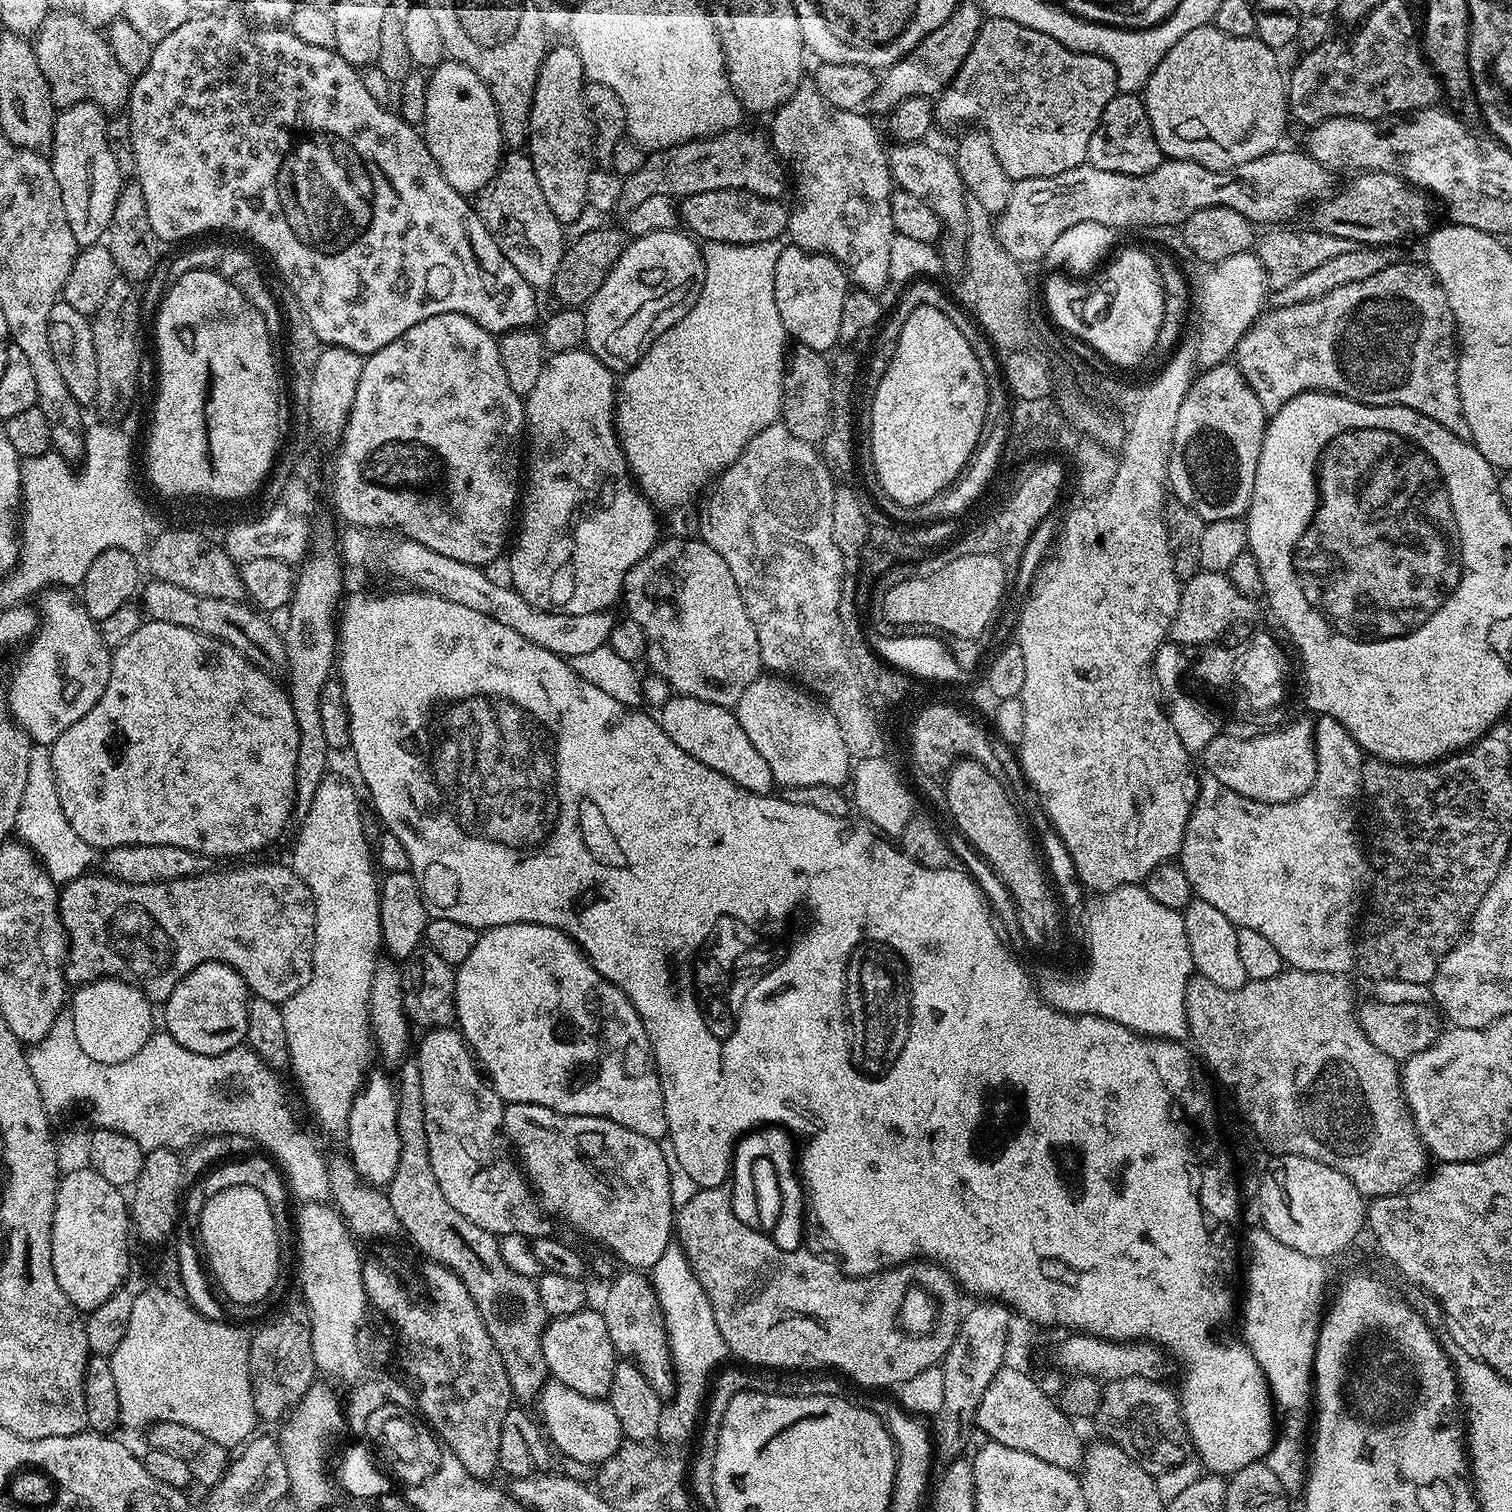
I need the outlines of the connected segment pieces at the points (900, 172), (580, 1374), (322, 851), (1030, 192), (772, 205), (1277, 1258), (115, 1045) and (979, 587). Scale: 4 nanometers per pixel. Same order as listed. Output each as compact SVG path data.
M928 142L915 144L893 143L887 149L888 168L892 172L892 179L899 187L904 188L914 198L922 198L934 210L934 214L945 224L952 224L955 220L963 221L966 213L964 202L966 192L960 183L960 175L956 169L955 159L936 148L931 148Z
M585 1306L581 1312L549 1319L540 1337L542 1354L546 1358L546 1366L552 1380L562 1382L570 1386L570 1390L578 1390L578 1394L586 1394L595 1400L607 1397L618 1355L614 1343L610 1342L606 1318L600 1310Z
M325 778L318 786L314 794L314 802L310 802L310 810L302 817L300 823L300 833L296 836L296 845L292 848L292 860L290 867L310 886L314 906L316 907L316 925L314 926L314 962L312 963L312 973L310 982L294 994L282 1005L284 1010L284 1022L286 1028L286 1042L288 1043L288 1064L292 1072L296 1075L296 1080L300 1083L300 1092L304 1095L304 1100L308 1103L310 1111L316 1115L316 1120L320 1124L325 1124L328 1128L343 1129L348 1123L348 1111L356 1093L359 1092L361 1084L366 1079L366 1069L368 1064L368 1050L371 1051L372 1044L370 1041L370 1025L368 1022L368 1003L370 1002L370 986L374 982L374 970L378 963L376 951L381 951L380 943L380 885L377 869L374 867L373 857L370 855L370 840L364 837L364 824L360 821L360 796L356 793L357 785L355 783L347 784L344 780L332 780Z
M1277 150L1262 158L1254 158L1254 162L1242 162L1242 166L1215 172L1198 162L1189 160L1165 159L1150 174L1145 176L1127 176L1114 174L1106 170L1098 170L1090 163L1079 164L1074 170L1066 170L1057 176L1046 178L1026 178L1015 181L1012 185L1010 200L995 217L994 229L998 242L1002 242L1002 250L1010 254L1020 265L1029 266L1035 260L1043 261L1050 246L1057 241L1064 230L1075 226L1078 222L1100 222L1117 230L1137 228L1143 230L1167 224L1183 225L1198 210L1206 210L1210 206L1226 206L1230 210L1238 210L1257 226L1276 226L1288 222L1292 215L1305 206L1321 199L1329 191L1329 173L1307 151L1284 152Z
M727 188L685 196L679 201L678 207L683 227L697 241L714 244L757 244L771 240L774 234L783 233L787 229L786 208L780 203L779 199L767 200L765 196L744 192L741 188Z
M1255 1226L1242 1236L1242 1252L1248 1255L1248 1269L1244 1272L1244 1336L1242 1342L1254 1354L1258 1366L1262 1366L1264 1377L1268 1380L1268 1389L1277 1409L1284 1411L1284 1437L1273 1443L1268 1452L1266 1462L1270 1470L1282 1482L1289 1494L1296 1494L1303 1489L1306 1475L1306 1420L1304 1411L1309 1411L1313 1399L1312 1363L1316 1357L1316 1333L1318 1317L1326 1304L1328 1288L1328 1264L1318 1258L1310 1258L1310 1254L1302 1254L1278 1242L1274 1234L1270 1234L1263 1226Z
M105 978L81 984L73 992L76 993L70 996L70 1015L74 1034L78 1038L78 1046L82 1046L94 1062L126 1062L126 1058L134 1058L134 1054L138 1054L138 1050L142 1050L142 1045L152 1036L154 1004L140 988L121 980Z
M966 554L950 565L924 578L903 584L887 597L887 618L892 622L929 623L939 633L949 637L980 638L987 630L992 615L1000 608L1006 585L1003 580L1003 566L997 556L990 554Z

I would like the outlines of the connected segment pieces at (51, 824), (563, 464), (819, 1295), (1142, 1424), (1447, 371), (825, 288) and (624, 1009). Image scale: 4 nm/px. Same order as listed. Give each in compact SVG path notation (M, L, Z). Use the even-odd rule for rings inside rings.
M33 744L30 750L26 789L18 808L14 830L17 839L32 849L57 884L68 883L91 869L89 867L96 856L96 850L75 834L65 811L62 810L53 772L52 749L47 744Z
M577 350L551 353L545 359L542 374L538 374L534 390L524 400L527 484L518 512L520 533L517 536L515 533L508 561L512 587L530 606L542 611L611 609L611 604L621 599L626 574L661 539L662 533L656 525L658 513L636 487L616 437L617 395L618 380L612 369L593 352Z
M727 1183L693 1193L675 1213L674 1236L698 1282L702 1282L706 1298L710 1298L714 1322L718 1322L725 1346L733 1357L745 1360L745 1365L757 1369L837 1368L864 1388L895 1389L916 1374L939 1365L950 1346L954 1346L962 1315L962 1289L939 1264L919 1259L869 1276L850 1276L812 1252L787 1252L771 1235L763 1236L758 1229L751 1228L747 1219L734 1214L732 1190ZM913 1285L928 1292L936 1305L935 1323L920 1335L909 1335L898 1327L900 1303Z
M1122 1378L1109 1380L1100 1393L1100 1405L1094 1417L1094 1425L1103 1439L1126 1450L1142 1470L1158 1477L1166 1470L1189 1459L1193 1451L1188 1427L1180 1413L1177 1393L1167 1388L1167 1383L1146 1378Z
M1397 262L1386 270L1374 274L1374 278L1366 278L1362 282L1354 282L1350 286L1338 286L1338 290L1330 290L1328 294L1322 294L1320 298L1314 298L1310 302L1298 302L1294 306L1282 306L1272 308L1257 316L1248 332L1238 342L1234 353L1234 363L1242 378L1254 390L1258 396L1258 402L1264 407L1265 413L1274 414L1290 398L1294 398L1303 392L1332 392L1336 396L1345 396L1354 402L1373 404L1374 406L1402 406L1438 422L1438 426L1446 426L1450 434L1454 434L1463 440L1471 440L1470 426L1464 417L1462 410L1462 398L1458 390L1458 337L1456 335L1456 319L1450 310L1450 302L1446 302L1446 290L1438 282L1438 278L1429 270L1427 263L1403 264Z
M789 243L787 246L781 247L780 253L778 254L778 266L774 266L774 302L778 306L778 318L782 318L782 326L784 327L785 333L789 337L793 336L793 341L796 344L804 344L810 350L818 350L825 354L831 353L831 348L834 349L839 345L840 342L840 326L842 324L842 302L846 302L850 291L850 281L848 279L848 273L845 272L844 268L834 258L829 256L823 256L821 252L808 252L804 248L798 247L794 243Z
M522 923L507 924L481 931L478 942L470 953L470 958L466 958L466 962L462 962L456 968L455 1023L458 1025L458 1031L464 1035L464 1043L468 1045L486 1076L488 1071L487 1079L492 1088L501 1100L508 1104L537 1104L560 1112L563 1116L601 1116L610 1122L618 1122L618 1126L626 1126L626 1130L634 1130L634 1134L642 1134L657 1142L667 1137L668 1123L662 1098L662 1086L656 1073L656 1060L652 1056L646 1026L642 1026L642 1018L638 1018L638 1010L634 1010L625 992L618 985L602 978L598 970L594 970L594 966L584 955L584 949L568 933L554 926Z

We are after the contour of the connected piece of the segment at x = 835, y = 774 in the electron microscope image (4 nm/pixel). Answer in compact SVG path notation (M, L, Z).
M761 674L746 686L734 711L754 750L766 758L777 785L839 788L849 783L850 757L846 742L842 742L842 730L838 730L831 710L803 687L776 674Z

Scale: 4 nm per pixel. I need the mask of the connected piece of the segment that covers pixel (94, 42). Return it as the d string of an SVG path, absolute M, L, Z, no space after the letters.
M49 11L34 37L38 67L46 74L52 102L57 109L75 104L97 104L105 113L116 114L127 105L133 77L118 66L107 39L77 13Z

